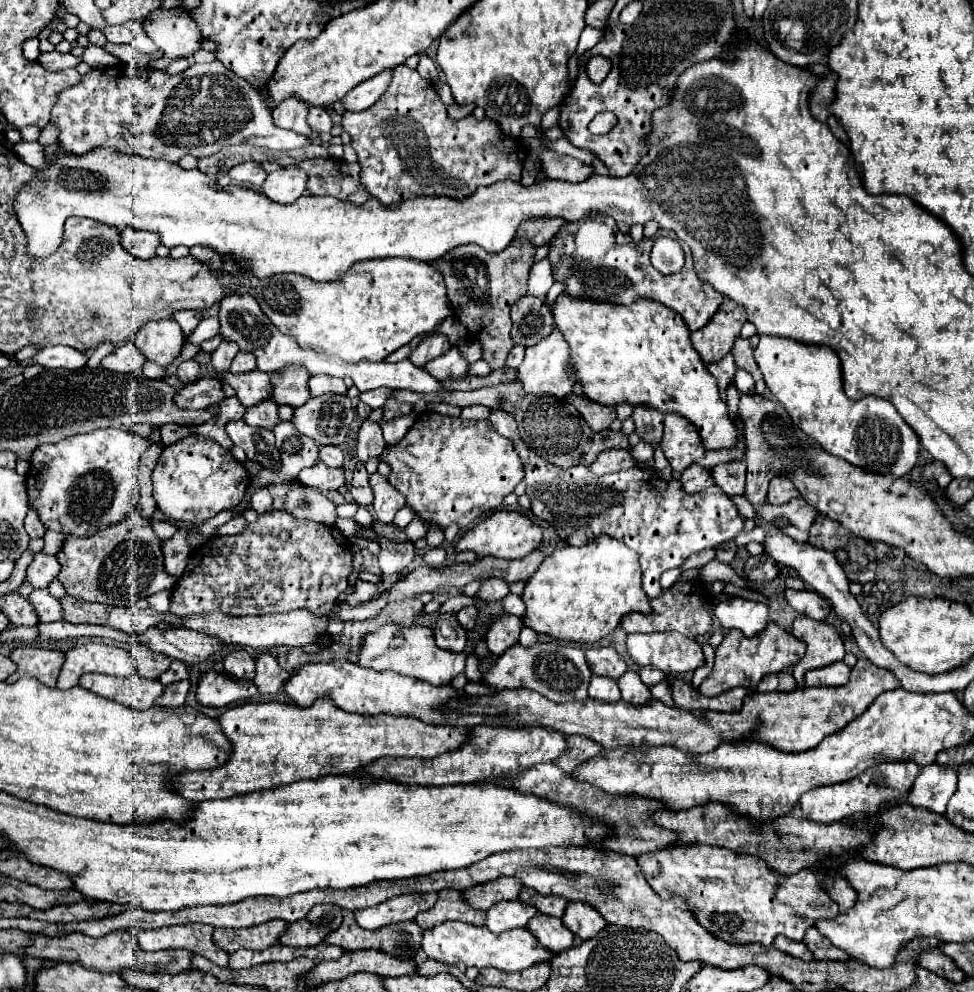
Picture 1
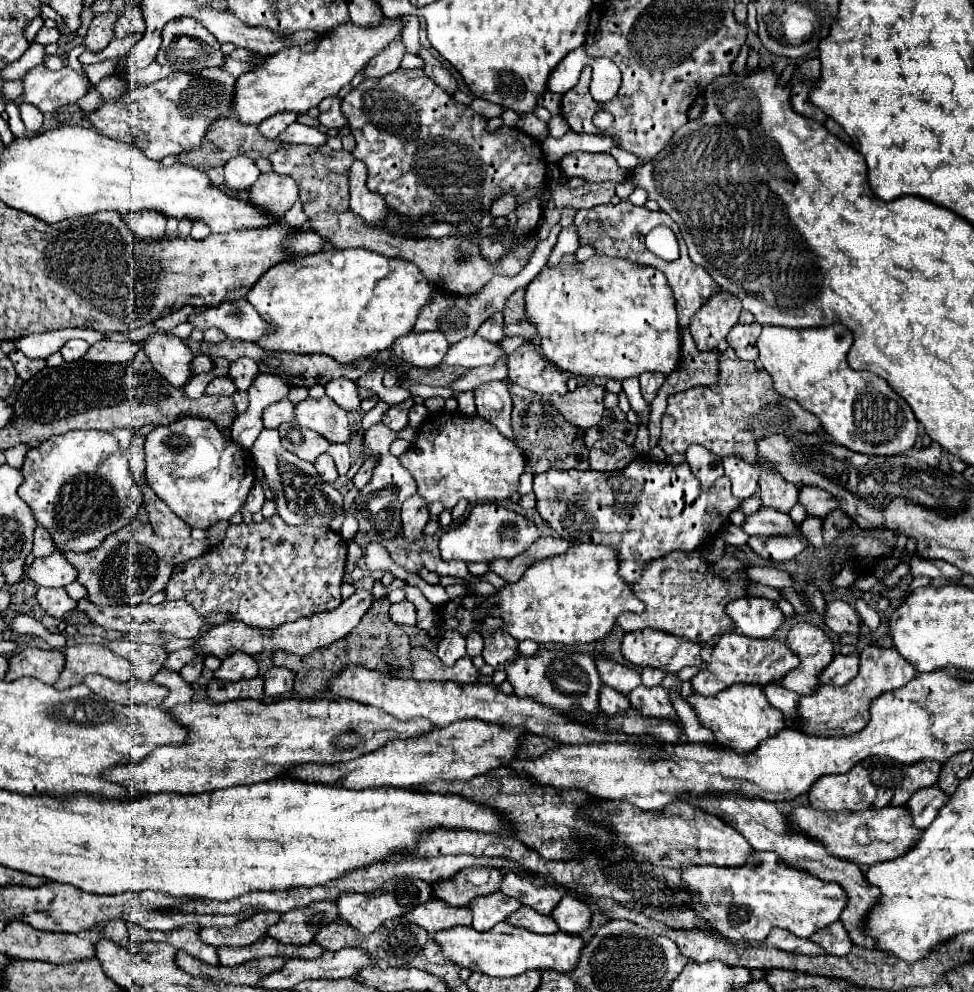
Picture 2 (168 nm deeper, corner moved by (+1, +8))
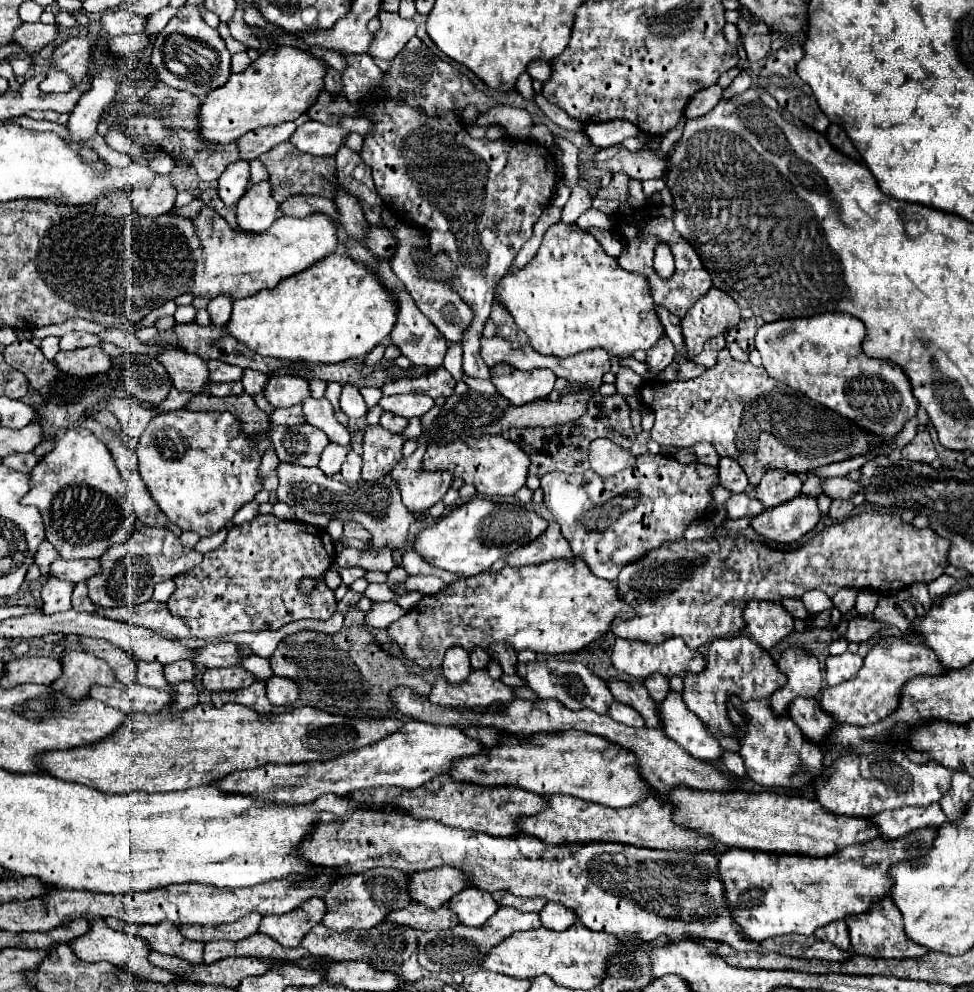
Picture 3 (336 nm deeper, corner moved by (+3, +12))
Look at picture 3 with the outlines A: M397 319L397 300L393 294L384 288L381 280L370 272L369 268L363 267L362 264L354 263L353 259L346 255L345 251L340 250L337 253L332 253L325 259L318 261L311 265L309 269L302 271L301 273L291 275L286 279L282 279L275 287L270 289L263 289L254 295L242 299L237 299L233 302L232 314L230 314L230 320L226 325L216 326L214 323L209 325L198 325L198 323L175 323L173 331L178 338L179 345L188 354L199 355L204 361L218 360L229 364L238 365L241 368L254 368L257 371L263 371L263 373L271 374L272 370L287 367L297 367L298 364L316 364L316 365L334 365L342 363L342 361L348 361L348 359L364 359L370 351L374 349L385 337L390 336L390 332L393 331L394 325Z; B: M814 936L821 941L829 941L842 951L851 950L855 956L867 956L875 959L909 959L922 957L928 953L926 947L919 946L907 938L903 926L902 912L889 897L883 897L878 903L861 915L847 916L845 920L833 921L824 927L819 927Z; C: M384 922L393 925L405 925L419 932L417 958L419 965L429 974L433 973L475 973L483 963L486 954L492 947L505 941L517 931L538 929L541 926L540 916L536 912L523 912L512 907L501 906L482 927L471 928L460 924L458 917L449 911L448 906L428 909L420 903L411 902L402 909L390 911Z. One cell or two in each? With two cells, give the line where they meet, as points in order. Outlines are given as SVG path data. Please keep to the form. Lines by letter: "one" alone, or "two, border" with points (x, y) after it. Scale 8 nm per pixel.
A: two, border (221, 326), (226, 333), (259, 355), (286, 359), (298, 363)
B: two, border (845, 920), (848, 935), (851, 949)
C: two, border (459, 924), (447, 928), (419, 932)

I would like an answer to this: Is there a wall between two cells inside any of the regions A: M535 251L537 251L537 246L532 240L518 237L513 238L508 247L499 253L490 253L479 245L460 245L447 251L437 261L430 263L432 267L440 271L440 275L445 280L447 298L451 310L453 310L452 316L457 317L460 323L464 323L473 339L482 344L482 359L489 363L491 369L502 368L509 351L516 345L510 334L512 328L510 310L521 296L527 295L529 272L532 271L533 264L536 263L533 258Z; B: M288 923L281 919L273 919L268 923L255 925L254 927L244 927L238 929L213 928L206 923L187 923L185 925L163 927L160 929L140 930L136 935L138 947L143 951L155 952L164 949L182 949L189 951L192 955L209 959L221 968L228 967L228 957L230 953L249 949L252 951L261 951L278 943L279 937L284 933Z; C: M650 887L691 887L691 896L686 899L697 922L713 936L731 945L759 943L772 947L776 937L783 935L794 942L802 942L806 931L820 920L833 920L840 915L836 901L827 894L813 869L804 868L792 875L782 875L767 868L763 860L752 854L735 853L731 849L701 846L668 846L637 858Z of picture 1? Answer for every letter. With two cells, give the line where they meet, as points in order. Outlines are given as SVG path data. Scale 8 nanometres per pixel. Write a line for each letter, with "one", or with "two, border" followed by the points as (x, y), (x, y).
A: one
B: two, border (214, 928), (211, 936), (212, 942), (228, 954)
C: one

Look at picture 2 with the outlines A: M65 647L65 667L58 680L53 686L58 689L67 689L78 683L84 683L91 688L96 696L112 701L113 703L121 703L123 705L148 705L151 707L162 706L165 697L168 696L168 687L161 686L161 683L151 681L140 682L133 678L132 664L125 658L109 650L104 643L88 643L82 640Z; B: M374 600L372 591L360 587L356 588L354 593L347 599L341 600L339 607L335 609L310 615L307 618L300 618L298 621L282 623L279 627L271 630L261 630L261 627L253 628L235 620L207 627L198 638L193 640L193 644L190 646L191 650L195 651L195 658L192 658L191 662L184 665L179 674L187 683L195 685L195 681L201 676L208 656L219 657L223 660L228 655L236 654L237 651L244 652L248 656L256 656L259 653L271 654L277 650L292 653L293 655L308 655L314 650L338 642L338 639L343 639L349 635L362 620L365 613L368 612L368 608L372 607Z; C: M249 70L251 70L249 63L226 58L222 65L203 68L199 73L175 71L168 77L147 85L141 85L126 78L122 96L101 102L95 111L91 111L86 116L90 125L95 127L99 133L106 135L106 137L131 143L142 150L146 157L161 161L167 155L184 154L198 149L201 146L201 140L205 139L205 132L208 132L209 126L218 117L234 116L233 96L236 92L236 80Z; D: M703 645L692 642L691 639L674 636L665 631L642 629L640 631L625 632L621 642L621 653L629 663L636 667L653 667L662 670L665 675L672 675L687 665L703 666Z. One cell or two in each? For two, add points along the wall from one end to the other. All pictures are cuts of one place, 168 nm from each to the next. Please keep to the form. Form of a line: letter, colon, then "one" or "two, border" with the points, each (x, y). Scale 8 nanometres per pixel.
A: two, border (133, 678), (120, 682), (96, 673), (88, 673), (83, 678), (83, 682)
B: one
C: one
D: one

